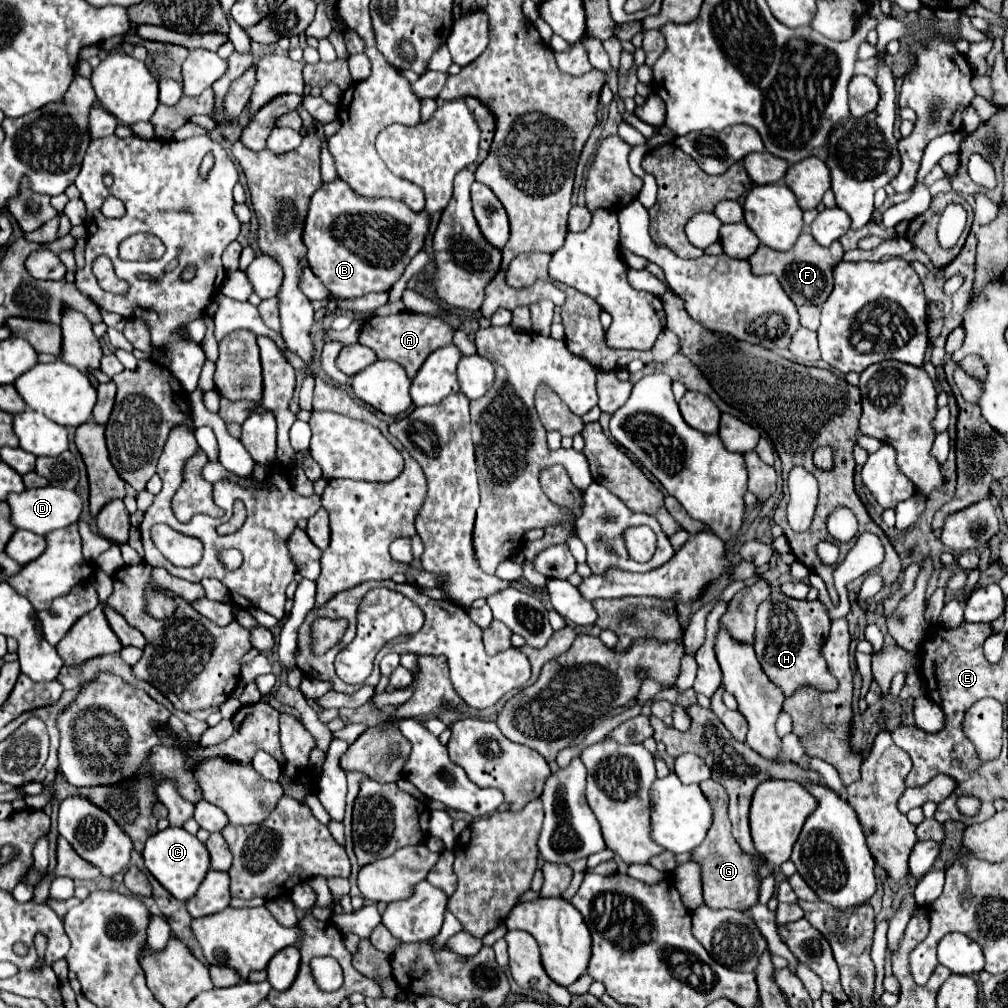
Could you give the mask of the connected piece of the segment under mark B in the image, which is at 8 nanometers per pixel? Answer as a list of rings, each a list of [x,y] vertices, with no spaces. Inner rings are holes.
[[[339,178],[323,184],[311,196],[303,228],[307,262],[323,286],[339,298],[387,292],[423,246],[423,234],[429,228],[427,212],[413,212],[407,204],[393,198],[375,200],[376,205],[371,206],[371,198],[353,192]],[[401,228],[409,228],[409,242],[401,240]]]

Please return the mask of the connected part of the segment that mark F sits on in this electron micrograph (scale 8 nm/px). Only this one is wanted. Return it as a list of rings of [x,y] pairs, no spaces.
[[[803,232],[791,250],[777,252],[773,248],[759,246],[757,252],[749,258],[749,262],[751,262],[753,274],[775,274],[783,290],[787,292],[787,296],[797,306],[803,306],[803,304],[821,306],[833,290],[833,268],[841,262],[841,258],[843,258],[841,242],[833,242],[829,248],[823,248],[815,242],[815,238],[809,232]]]

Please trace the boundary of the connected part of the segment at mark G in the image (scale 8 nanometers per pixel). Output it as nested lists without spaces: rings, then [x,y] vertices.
[[[711,778],[701,782],[699,786],[713,806],[713,826],[707,832],[705,844],[701,844],[701,848],[693,850],[693,860],[703,866],[703,898],[705,898],[705,904],[713,910],[719,910],[719,908],[745,910],[745,908],[757,904],[757,896],[759,896],[759,882],[757,882],[757,874],[753,872],[755,870],[753,860],[751,860],[751,856],[741,852],[739,844],[731,836],[731,822],[727,818],[729,796],[727,796],[725,788],[721,788],[721,784],[717,784]]]

